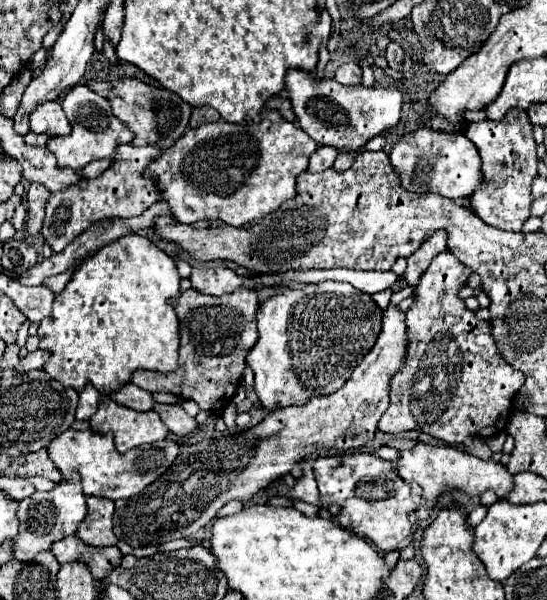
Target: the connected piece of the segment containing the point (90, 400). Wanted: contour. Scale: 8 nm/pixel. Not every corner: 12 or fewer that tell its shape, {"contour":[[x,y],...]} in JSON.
{"contour":[[87,385],[79,395],[75,417],[89,421],[97,411],[99,391]]}

